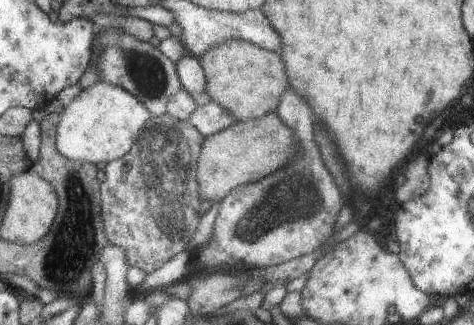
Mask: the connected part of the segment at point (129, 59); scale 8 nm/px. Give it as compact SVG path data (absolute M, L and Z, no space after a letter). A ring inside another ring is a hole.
M107 27L93 31L92 42L85 48L89 50L90 61L76 82L79 88L87 88L98 80L121 87L136 96L137 100L145 105L151 117L161 116L168 98L181 89L174 62L163 56L149 41L140 41L118 28ZM93 45L98 46L98 56L93 55Z

